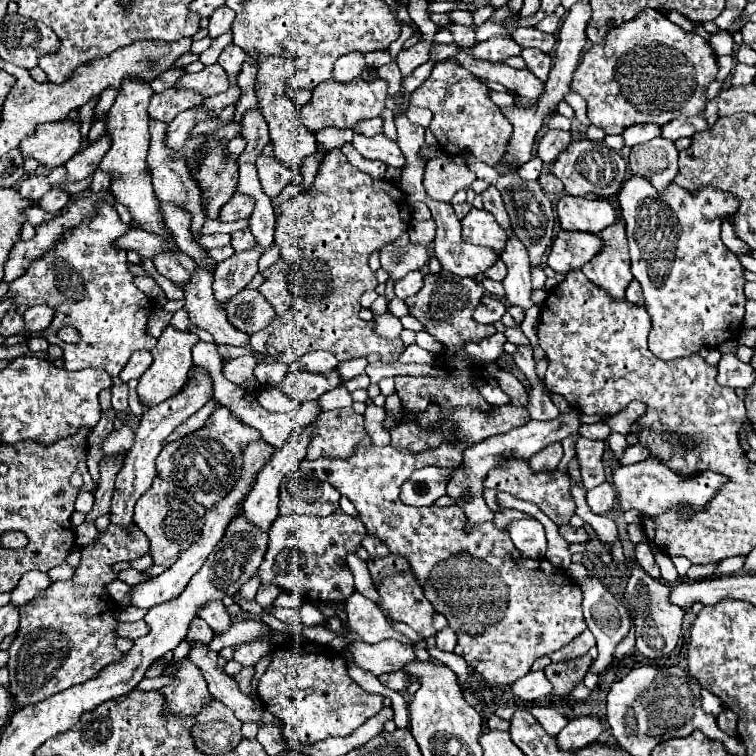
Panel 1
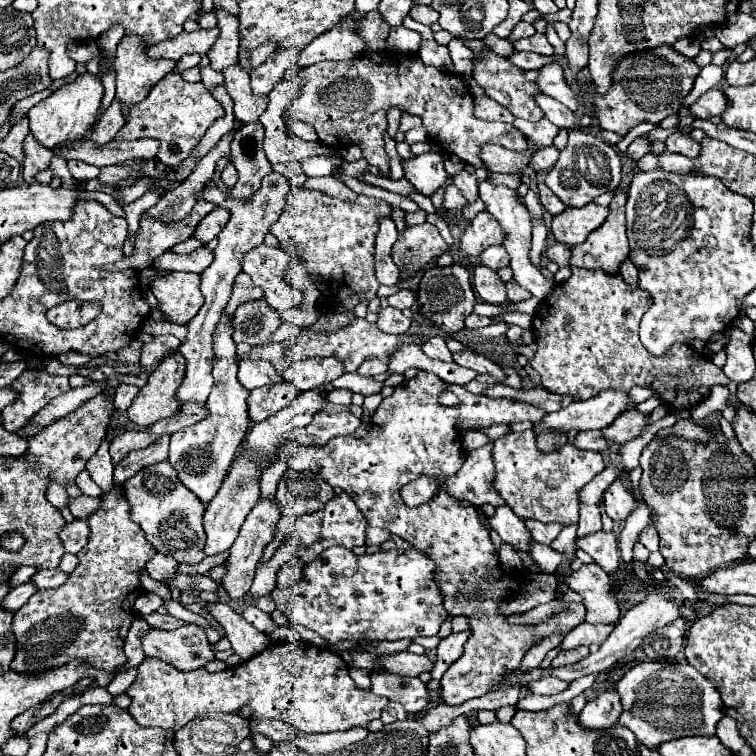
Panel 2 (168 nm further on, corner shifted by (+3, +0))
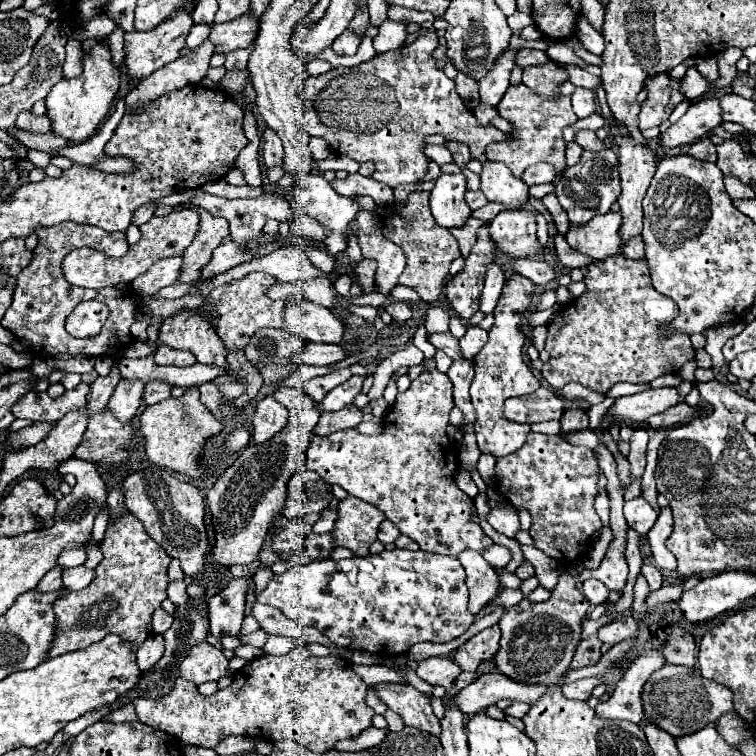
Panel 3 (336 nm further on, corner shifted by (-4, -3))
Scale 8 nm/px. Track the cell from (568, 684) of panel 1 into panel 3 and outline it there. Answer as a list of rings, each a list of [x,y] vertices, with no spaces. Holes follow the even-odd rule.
[[[591,636],[591,638],[579,642],[577,652],[573,656],[573,662],[571,662],[571,668],[581,668],[581,666],[595,664],[599,658],[601,658],[601,642],[595,636]]]

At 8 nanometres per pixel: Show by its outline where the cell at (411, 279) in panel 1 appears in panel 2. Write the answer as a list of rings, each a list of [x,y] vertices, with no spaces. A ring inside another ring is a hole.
[[[400,289],[388,297],[388,305],[396,309],[410,309],[412,303],[414,303],[414,293],[408,289]]]

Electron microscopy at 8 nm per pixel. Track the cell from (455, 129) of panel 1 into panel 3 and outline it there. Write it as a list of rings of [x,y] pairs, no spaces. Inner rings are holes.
[[[437,34],[417,36],[409,46],[401,46],[397,50],[377,54],[375,58],[361,62],[357,66],[345,68],[337,66],[321,76],[311,76],[305,80],[305,114],[301,120],[303,130],[309,136],[321,136],[329,142],[331,151],[343,156],[349,156],[357,162],[375,162],[373,178],[385,182],[395,188],[399,184],[419,182],[427,172],[427,156],[423,154],[423,138],[427,134],[443,134],[447,140],[459,140],[469,146],[471,158],[479,158],[483,150],[493,142],[511,142],[509,134],[489,126],[481,128],[477,120],[473,120],[473,112],[467,110],[465,100],[457,94],[455,82],[445,76],[441,68],[437,68],[431,52],[438,46]]]

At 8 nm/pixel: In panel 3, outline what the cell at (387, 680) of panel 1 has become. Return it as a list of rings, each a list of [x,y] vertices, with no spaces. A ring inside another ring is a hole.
[[[377,684],[379,698],[389,706],[389,710],[397,712],[407,726],[415,726],[433,734],[441,734],[439,718],[433,714],[429,694],[419,692],[411,684]]]

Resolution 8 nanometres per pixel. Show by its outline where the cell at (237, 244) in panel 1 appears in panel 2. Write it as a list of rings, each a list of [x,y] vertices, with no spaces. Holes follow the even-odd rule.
[[[260,245],[246,253],[242,267],[254,281],[254,285],[262,287],[266,303],[274,307],[276,313],[284,313],[288,309],[302,307],[302,293],[290,287],[284,281],[284,271],[288,269],[290,257],[280,247]]]

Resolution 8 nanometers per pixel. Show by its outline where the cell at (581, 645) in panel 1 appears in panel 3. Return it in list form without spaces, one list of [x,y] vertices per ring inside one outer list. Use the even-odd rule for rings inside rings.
[[[625,616],[625,618],[619,618],[611,624],[605,624],[597,630],[597,638],[603,642],[603,644],[617,644],[621,640],[627,640],[627,638],[633,638],[637,634],[637,620],[631,618],[631,616]]]

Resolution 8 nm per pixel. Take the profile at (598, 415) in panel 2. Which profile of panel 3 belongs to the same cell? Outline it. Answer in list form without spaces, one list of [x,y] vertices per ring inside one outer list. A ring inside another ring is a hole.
[[[657,388],[641,394],[621,396],[613,402],[613,406],[605,412],[603,422],[639,422],[643,424],[649,416],[665,412],[667,408],[679,402],[679,394],[675,388]]]

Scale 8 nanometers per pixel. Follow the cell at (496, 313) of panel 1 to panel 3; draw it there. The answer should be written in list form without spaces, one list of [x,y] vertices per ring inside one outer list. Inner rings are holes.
[[[469,326],[465,336],[459,340],[463,356],[469,360],[475,358],[475,354],[485,346],[485,340],[487,340],[487,330],[483,330],[479,326]]]

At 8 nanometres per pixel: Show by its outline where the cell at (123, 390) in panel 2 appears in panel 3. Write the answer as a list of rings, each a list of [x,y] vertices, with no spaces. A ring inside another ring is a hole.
[[[149,382],[149,384],[145,384],[141,402],[143,404],[157,404],[157,402],[169,398],[169,394],[171,394],[169,390],[171,390],[171,386],[165,382]]]

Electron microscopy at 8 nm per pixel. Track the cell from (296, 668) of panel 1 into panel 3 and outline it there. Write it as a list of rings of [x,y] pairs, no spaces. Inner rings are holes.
[[[297,646],[283,656],[263,654],[263,656],[247,662],[239,672],[233,674],[233,682],[227,688],[217,690],[211,696],[199,694],[197,684],[177,678],[169,694],[165,694],[161,698],[137,696],[137,698],[133,698],[133,706],[137,710],[137,718],[143,724],[163,730],[183,744],[215,748],[223,736],[235,734],[235,736],[263,738],[263,740],[271,740],[271,742],[289,738],[289,740],[303,744],[311,752],[321,754],[325,750],[331,750],[337,740],[357,736],[365,728],[371,726],[371,718],[375,712],[365,706],[367,688],[369,686],[353,672],[351,662],[337,658],[337,656],[317,658],[317,656],[309,654],[307,646]]]

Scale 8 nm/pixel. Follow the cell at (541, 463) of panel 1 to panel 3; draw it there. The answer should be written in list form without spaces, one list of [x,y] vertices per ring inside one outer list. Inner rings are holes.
[[[577,402],[577,404],[571,404],[567,410],[565,410],[565,414],[563,414],[563,418],[561,418],[561,428],[563,430],[583,430],[583,428],[587,428],[587,424],[589,424],[589,418],[587,418],[587,412],[585,412],[587,408],[581,408],[581,402]]]

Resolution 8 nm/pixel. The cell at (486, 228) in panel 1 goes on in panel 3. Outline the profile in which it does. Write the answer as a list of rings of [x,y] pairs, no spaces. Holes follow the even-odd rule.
[[[529,206],[525,212],[499,212],[489,224],[491,240],[497,250],[509,256],[533,258],[545,256],[545,246],[539,244],[535,234],[535,208]]]

